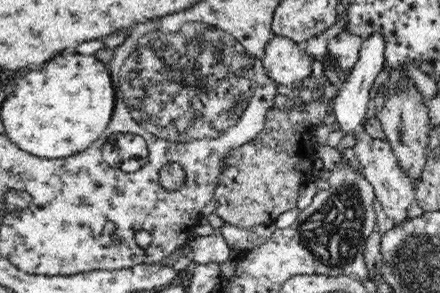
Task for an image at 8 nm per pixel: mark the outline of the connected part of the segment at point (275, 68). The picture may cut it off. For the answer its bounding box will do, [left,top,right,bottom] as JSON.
[262,34,312,87]

